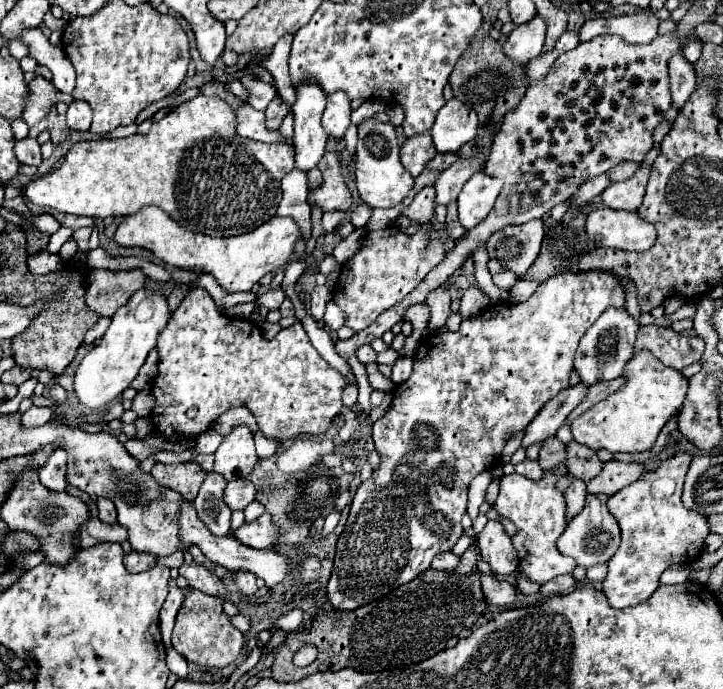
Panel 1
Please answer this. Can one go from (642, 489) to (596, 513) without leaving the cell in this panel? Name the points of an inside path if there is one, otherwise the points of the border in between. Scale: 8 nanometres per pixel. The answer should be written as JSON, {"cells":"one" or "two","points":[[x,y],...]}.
{"cells":"two","points":[[607,563],[614,556],[621,543],[620,526],[607,508],[609,496]]}

